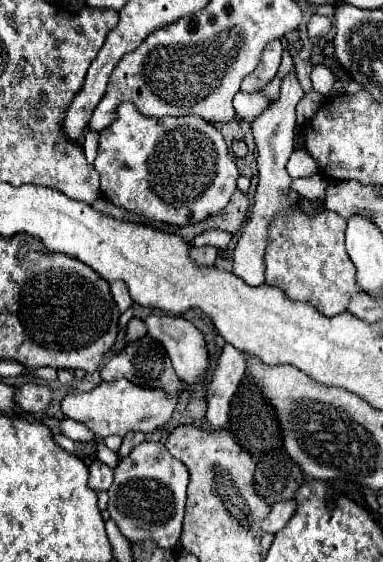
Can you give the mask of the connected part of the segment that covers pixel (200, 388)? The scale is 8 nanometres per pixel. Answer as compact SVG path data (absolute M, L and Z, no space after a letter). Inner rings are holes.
M147 316L143 322L145 322L145 328L147 328L147 334L151 338L157 338L157 342L161 342L163 348L167 350L177 376L191 386L191 400L189 400L187 412L193 420L201 420L205 416L205 410L207 410L203 378L205 378L207 366L209 366L203 334L191 322L183 320L181 316Z

